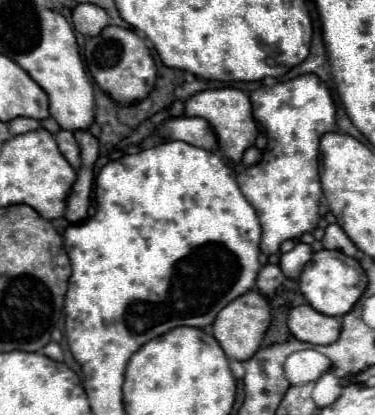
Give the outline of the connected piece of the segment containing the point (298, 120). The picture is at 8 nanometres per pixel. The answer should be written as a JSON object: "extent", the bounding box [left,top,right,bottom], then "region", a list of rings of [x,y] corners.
{"extent":[237,74,337,256],"region":[[[303,74],[287,82],[277,82],[273,86],[261,86],[251,94],[251,104],[255,120],[267,130],[267,148],[259,164],[245,166],[237,172],[237,184],[259,216],[263,228],[261,252],[269,256],[277,254],[279,246],[285,240],[297,240],[305,232],[313,232],[317,228],[319,200],[323,196],[319,182],[319,140],[323,134],[337,130],[337,120],[333,98],[325,88],[325,82],[315,74]]]}

